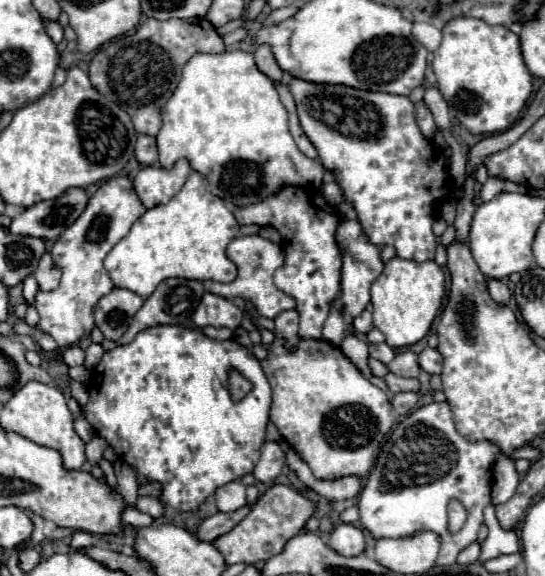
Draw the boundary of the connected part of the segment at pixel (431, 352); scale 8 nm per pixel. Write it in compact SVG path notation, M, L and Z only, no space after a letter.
M426 347L420 355L418 355L418 365L420 369L424 369L426 373L434 375L434 373L440 373L442 371L442 355L438 353L438 349L432 349L432 347Z

